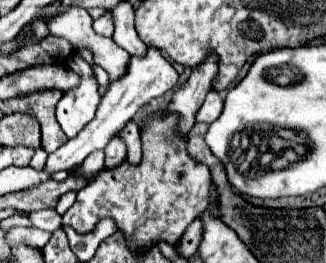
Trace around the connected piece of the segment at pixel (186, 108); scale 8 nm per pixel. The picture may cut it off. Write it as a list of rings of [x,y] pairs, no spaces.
[[[215,52],[207,54],[205,62],[193,68],[191,78],[175,92],[167,110],[177,112],[181,116],[179,130],[187,134],[195,124],[195,112],[199,110],[201,102],[205,100],[207,92],[213,88],[213,80],[217,76],[217,56]]]

